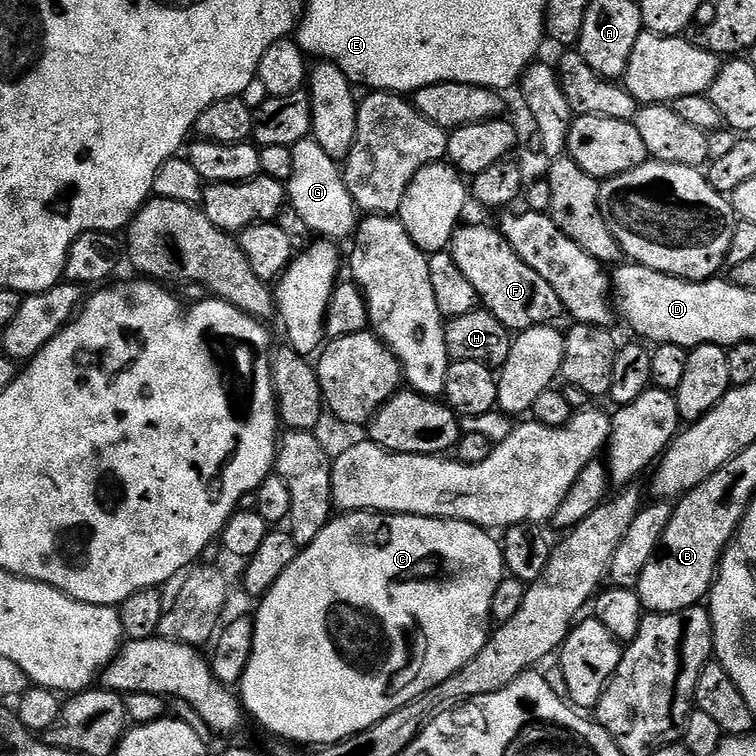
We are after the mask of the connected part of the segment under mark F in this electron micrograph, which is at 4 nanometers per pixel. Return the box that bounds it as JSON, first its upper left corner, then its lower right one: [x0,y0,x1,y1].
[450,223,564,334]

